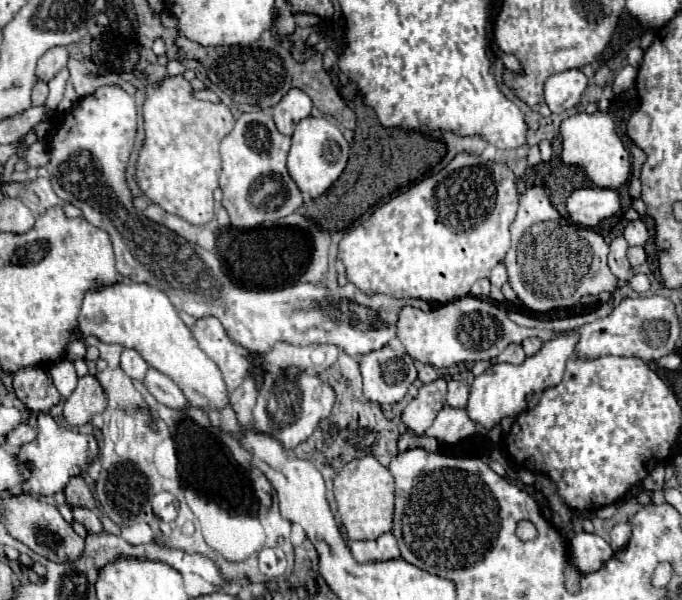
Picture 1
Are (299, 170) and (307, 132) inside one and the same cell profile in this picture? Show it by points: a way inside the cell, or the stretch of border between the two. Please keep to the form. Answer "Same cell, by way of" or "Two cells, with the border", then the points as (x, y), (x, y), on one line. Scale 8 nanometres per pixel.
Same cell, by way of (301, 170)

